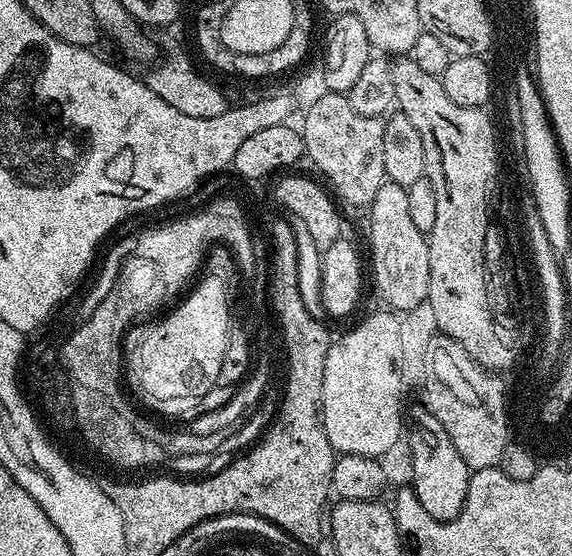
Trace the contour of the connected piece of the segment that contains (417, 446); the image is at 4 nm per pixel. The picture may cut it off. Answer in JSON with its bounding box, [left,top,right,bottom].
[405,416,473,522]

